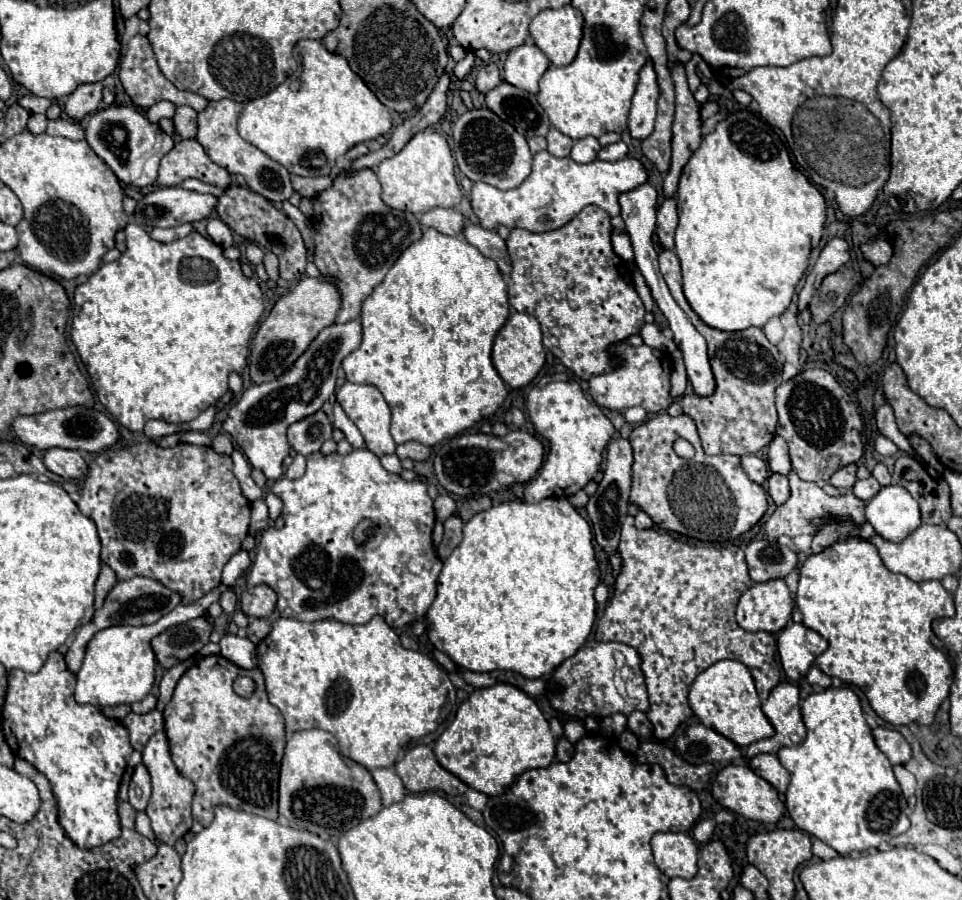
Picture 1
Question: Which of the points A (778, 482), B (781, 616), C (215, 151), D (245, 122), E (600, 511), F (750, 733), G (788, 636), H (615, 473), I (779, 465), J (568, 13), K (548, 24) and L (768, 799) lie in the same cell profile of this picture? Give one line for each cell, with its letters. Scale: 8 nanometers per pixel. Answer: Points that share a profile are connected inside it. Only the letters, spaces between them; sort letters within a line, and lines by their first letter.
A
B
C
D
E H
F
G
I
J K
L

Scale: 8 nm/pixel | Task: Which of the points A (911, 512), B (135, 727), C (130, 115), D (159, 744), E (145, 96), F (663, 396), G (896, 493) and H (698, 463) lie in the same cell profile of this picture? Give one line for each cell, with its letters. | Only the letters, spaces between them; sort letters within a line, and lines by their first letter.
A G
B
C
D
E
F
H

